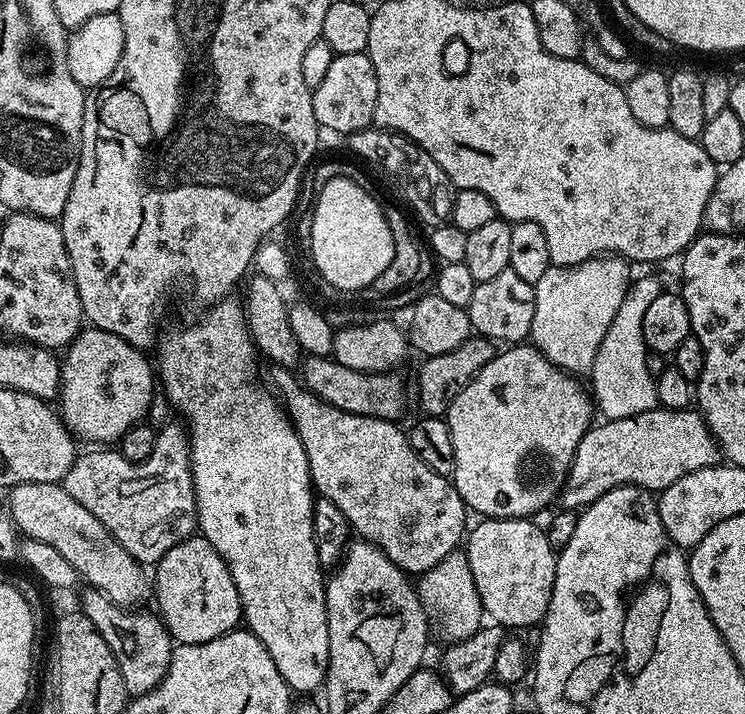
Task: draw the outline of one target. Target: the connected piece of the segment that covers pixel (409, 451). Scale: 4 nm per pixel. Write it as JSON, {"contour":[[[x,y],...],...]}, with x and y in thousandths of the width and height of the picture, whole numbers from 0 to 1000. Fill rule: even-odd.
{"contour":[[[366,511],[362,515],[360,524],[362,529],[361,539],[366,543],[366,548],[372,552],[372,556],[377,560],[380,571],[385,581],[393,591],[393,599],[405,616],[407,629],[411,630],[412,650],[416,653],[417,669],[420,685],[434,697],[443,700],[454,709],[456,717],[462,720],[468,738],[478,746],[485,755],[501,761],[501,763],[509,766],[514,772],[518,780],[523,786],[536,794],[542,803],[562,807],[568,801],[572,801],[585,793],[588,787],[603,775],[613,769],[613,762],[621,755],[626,734],[623,739],[623,717],[626,718],[626,707],[623,700],[615,692],[611,679],[607,678],[605,671],[595,662],[579,658],[560,636],[556,634],[554,626],[550,625],[546,606],[537,598],[530,590],[507,587],[501,583],[470,580],[468,576],[455,574],[454,570],[443,569],[442,564],[432,559],[427,559],[424,553],[415,549],[413,545],[403,539],[399,525],[391,518],[384,517],[376,511]]]}

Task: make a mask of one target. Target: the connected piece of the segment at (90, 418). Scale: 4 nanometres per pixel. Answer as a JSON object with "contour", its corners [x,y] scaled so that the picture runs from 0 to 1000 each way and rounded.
{"contour":[[[114,458],[98,473],[83,499],[78,581],[87,599],[109,618],[125,616],[125,623],[145,625],[160,619],[180,595],[197,584],[207,553],[207,515],[189,489],[136,459]]]}

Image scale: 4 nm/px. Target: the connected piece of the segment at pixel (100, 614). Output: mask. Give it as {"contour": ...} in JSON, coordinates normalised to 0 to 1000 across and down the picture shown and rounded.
{"contour":[[[118,826],[114,831],[114,835],[107,840],[109,847],[106,846],[106,850],[110,853],[113,863],[121,866],[121,871],[126,871],[132,888],[137,888],[137,894],[142,894],[142,905],[148,905],[148,910],[158,927],[158,938],[164,938],[164,955],[169,961],[173,976],[181,978],[207,966],[207,961],[212,961],[212,955],[217,955],[217,950],[228,933],[228,922],[234,906],[231,889],[227,888],[220,870],[208,856],[188,857],[193,854],[160,852],[157,846],[141,838],[136,829]]]}

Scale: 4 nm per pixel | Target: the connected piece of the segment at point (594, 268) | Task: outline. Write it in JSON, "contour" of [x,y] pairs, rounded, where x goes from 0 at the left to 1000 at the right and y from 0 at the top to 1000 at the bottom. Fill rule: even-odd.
{"contour":[[[812,356],[770,373],[737,373],[722,389],[711,476],[738,508],[764,524],[788,522],[850,391],[844,366]]]}

